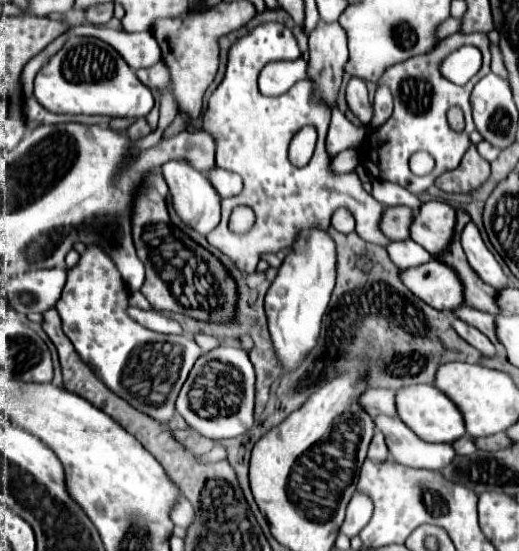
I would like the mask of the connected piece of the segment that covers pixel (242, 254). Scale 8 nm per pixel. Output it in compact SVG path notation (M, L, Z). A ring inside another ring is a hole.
M262 22L250 30L248 36L234 40L228 50L224 80L212 92L208 108L202 114L202 130L212 134L216 142L216 166L236 172L244 180L240 196L222 200L222 222L206 238L246 272L256 270L264 252L290 248L302 230L328 230L330 216L338 208L352 212L356 218L356 232L366 242L374 242L384 248L392 242L390 238L384 238L378 228L384 206L362 188L356 172L330 176L330 156L324 148L330 108L316 96L314 84L310 80L300 80L282 96L264 96L258 90L260 70L272 60L294 60L294 52L298 52L298 58L302 56L292 30L280 22ZM306 124L312 124L318 130L318 142L312 160L304 168L296 168L288 160L288 144L290 138ZM236 206L258 208L254 210L256 222L246 234L236 234L228 228L230 214Z

